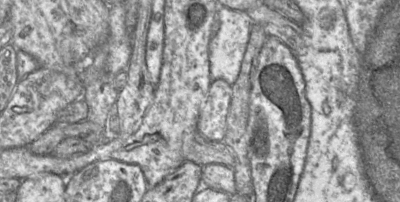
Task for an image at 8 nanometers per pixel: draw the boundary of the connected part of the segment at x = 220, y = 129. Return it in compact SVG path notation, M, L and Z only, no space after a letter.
M222 79L212 80L200 109L196 131L209 141L223 141L232 85Z

